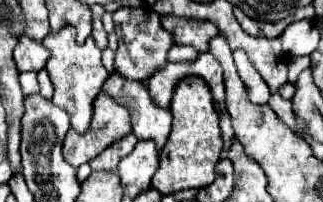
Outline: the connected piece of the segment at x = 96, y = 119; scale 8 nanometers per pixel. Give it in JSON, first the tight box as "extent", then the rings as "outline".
{"extent":[63,93,131,167],"outline":[[[99,93],[93,101],[93,117],[87,133],[75,133],[73,129],[67,131],[63,141],[63,157],[73,167],[87,163],[97,153],[101,153],[113,141],[125,137],[131,131],[131,119],[127,109],[119,105],[107,93]]]}

